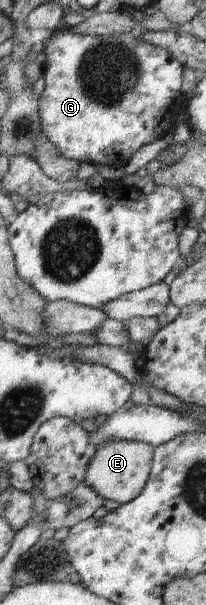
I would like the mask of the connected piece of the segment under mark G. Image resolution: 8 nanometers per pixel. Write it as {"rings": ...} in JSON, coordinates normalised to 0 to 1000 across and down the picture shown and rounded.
{"rings":[[[306,43],[262,50],[252,58],[209,73],[209,86],[214,93],[223,93],[223,101],[209,106],[218,142],[214,150],[184,164],[199,218],[291,250],[291,255],[306,255],[325,263],[350,263],[383,269],[427,268],[466,274],[476,271],[519,271],[553,278],[602,276],[660,248],[835,218],[845,207],[874,198],[903,165],[898,155],[888,154],[893,144],[883,140],[893,112],[883,106],[854,99],[854,94],[811,83],[680,68],[675,56],[680,51],[587,58],[393,58],[364,55],[350,48],[311,48]]]}

